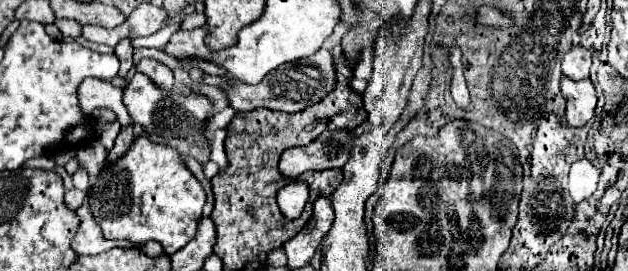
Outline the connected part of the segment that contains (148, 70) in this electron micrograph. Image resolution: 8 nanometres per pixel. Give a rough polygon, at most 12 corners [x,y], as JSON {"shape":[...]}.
{"shape":[[141,60],[137,70],[161,90],[171,90],[173,72],[157,60]]}

